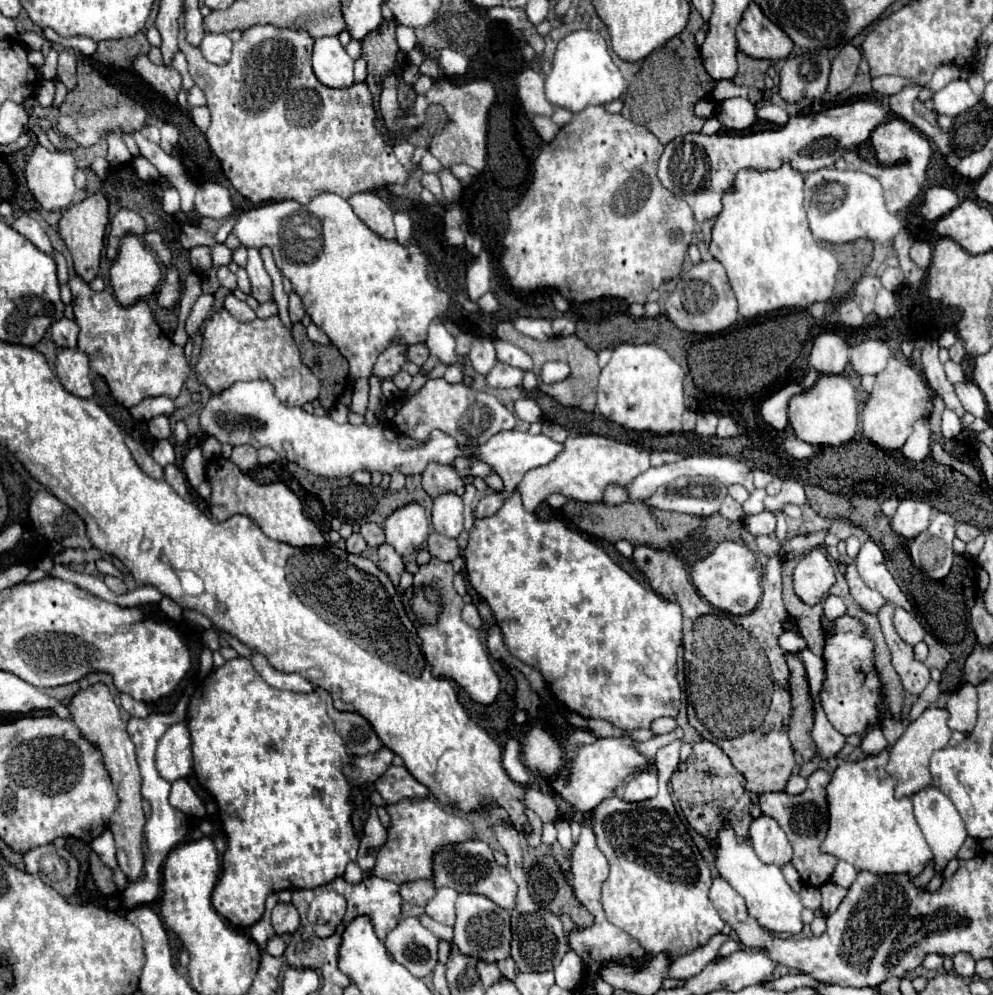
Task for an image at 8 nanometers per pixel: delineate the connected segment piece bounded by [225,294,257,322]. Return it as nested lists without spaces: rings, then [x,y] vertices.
[[[233,294],[227,296],[227,300],[225,300],[225,310],[227,310],[231,316],[235,316],[237,320],[241,320],[241,322],[251,322],[251,320],[257,318],[255,312],[253,312],[245,302],[237,300]]]

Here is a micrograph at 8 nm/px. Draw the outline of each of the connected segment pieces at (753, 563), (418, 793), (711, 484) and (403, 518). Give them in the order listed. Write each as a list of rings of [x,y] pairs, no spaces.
[[[723,540],[713,550],[695,556],[691,564],[691,582],[711,606],[733,616],[749,614],[761,600],[761,572],[757,554],[751,552],[743,542]]]
[[[391,764],[387,768],[387,772],[381,774],[379,780],[375,780],[373,786],[385,802],[399,802],[403,798],[419,800],[419,798],[429,796],[427,786],[417,782],[405,766],[393,766]]]
[[[681,476],[657,488],[657,492],[643,502],[657,510],[711,516],[721,508],[725,496],[727,488],[719,480],[705,476]]]
[[[407,504],[395,510],[385,520],[385,536],[399,556],[407,558],[417,552],[429,536],[429,520],[425,516],[423,506]]]

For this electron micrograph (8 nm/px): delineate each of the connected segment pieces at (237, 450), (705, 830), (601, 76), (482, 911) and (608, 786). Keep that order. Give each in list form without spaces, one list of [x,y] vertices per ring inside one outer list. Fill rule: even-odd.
[[[233,446],[231,462],[235,462],[243,472],[255,468],[257,462],[257,450],[253,446]]]
[[[709,740],[693,744],[691,756],[673,772],[669,784],[691,828],[695,828],[699,834],[703,834],[709,840],[717,836],[721,822],[733,826],[739,838],[747,838],[751,820],[761,814],[759,796],[745,788],[743,774],[737,772],[727,754]]]
[[[577,30],[567,34],[557,44],[553,68],[545,78],[545,94],[551,104],[567,108],[571,112],[581,112],[589,104],[607,104],[621,98],[625,88],[627,84],[623,80],[623,74],[609,56],[605,38],[599,32]]]
[[[459,894],[453,942],[459,946],[463,954],[485,958],[487,962],[497,962],[509,956],[509,942],[511,942],[509,912],[481,894]]]
[[[597,738],[593,744],[587,744],[579,750],[577,758],[573,760],[573,766],[561,768],[561,772],[553,778],[549,778],[553,790],[573,804],[581,812],[593,810],[601,800],[607,796],[613,796],[617,788],[633,774],[639,774],[643,770],[649,770],[653,766],[653,760],[643,756],[637,750],[637,740],[633,738]]]

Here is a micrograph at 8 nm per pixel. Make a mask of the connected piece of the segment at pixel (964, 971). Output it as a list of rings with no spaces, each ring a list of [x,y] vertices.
[[[961,952],[961,954],[955,954],[953,956],[953,962],[955,962],[955,972],[963,978],[971,978],[975,974],[975,960],[973,956]]]

